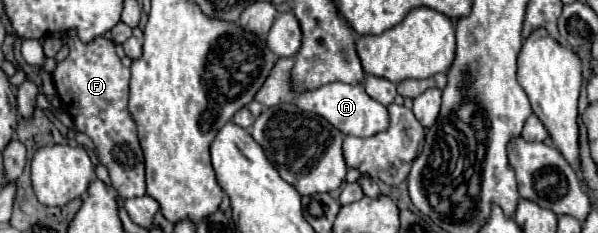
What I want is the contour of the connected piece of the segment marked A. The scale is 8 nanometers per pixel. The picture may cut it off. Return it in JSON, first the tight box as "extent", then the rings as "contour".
{"extent":[296,81,388,137],"contour":[[[332,81],[326,85],[320,85],[318,89],[308,89],[302,91],[296,97],[296,105],[302,107],[304,111],[312,111],[328,119],[336,129],[340,129],[344,135],[356,135],[356,137],[370,137],[380,131],[386,131],[388,127],[388,111],[382,103],[374,101],[366,91],[364,83],[342,83],[342,81]]]}

